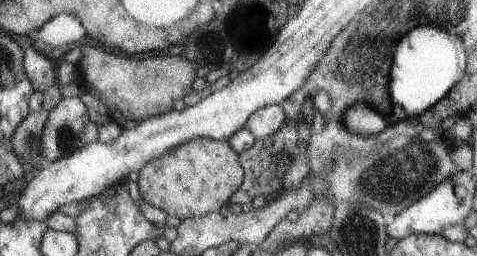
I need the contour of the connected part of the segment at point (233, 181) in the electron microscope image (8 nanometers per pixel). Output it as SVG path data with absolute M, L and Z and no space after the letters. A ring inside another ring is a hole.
M192 139L176 147L173 151L167 152L163 157L144 165L133 174L133 177L143 202L161 210L165 215L175 216L181 221L218 212L223 205L229 204L229 198L237 191L244 176L237 156L238 154L228 146L226 141Z

